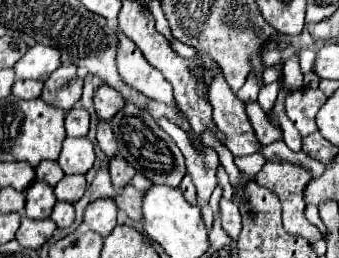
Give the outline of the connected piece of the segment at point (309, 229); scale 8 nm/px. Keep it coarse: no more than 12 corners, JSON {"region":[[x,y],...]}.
{"region":[[267,161],[255,178],[283,206],[283,228],[309,242],[321,234],[303,214],[307,168]]}

